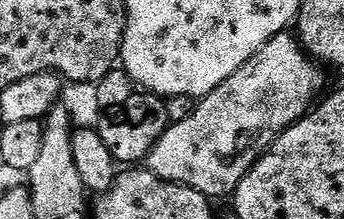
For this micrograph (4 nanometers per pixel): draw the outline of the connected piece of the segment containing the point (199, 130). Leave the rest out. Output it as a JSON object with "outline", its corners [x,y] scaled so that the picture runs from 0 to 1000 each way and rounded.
{"outline":[[[846,151],[797,164],[730,274],[703,292],[703,311],[692,311],[669,365],[622,402],[622,420],[596,447],[578,452],[541,548],[491,571],[430,699],[427,772],[456,795],[474,831],[549,849],[552,863],[596,886],[608,913],[631,913],[648,886],[683,890],[715,785],[727,785],[727,767],[791,662],[805,612],[869,557],[910,498],[922,461],[919,425],[930,411],[927,315],[933,306],[887,247],[884,215]]]}

